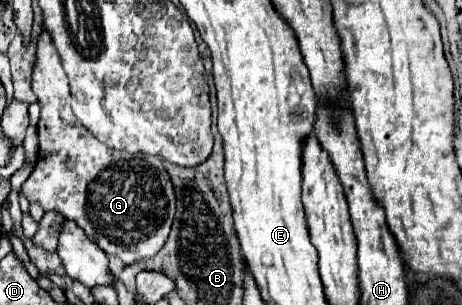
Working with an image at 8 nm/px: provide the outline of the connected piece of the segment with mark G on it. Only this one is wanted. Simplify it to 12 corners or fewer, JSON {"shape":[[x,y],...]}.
{"shape":[[45,30],[27,200],[123,264],[155,256],[175,192],[163,162],[101,144],[71,110]]}

